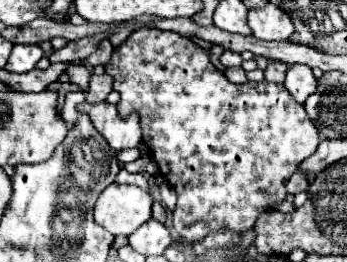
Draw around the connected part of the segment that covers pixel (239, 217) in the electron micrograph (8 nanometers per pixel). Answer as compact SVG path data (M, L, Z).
M142 27L114 49L105 72L114 77L114 89L122 95L118 109L122 115L138 113L142 141L150 147L164 179L178 193L178 205L172 215L176 233L188 243L198 243L210 231L232 229L250 231L260 213L274 209L286 199L286 181L298 171L298 165L318 149L318 129L306 109L290 99L282 83L270 81L230 83L224 73L214 69L208 51L196 47L190 39L172 31Z

